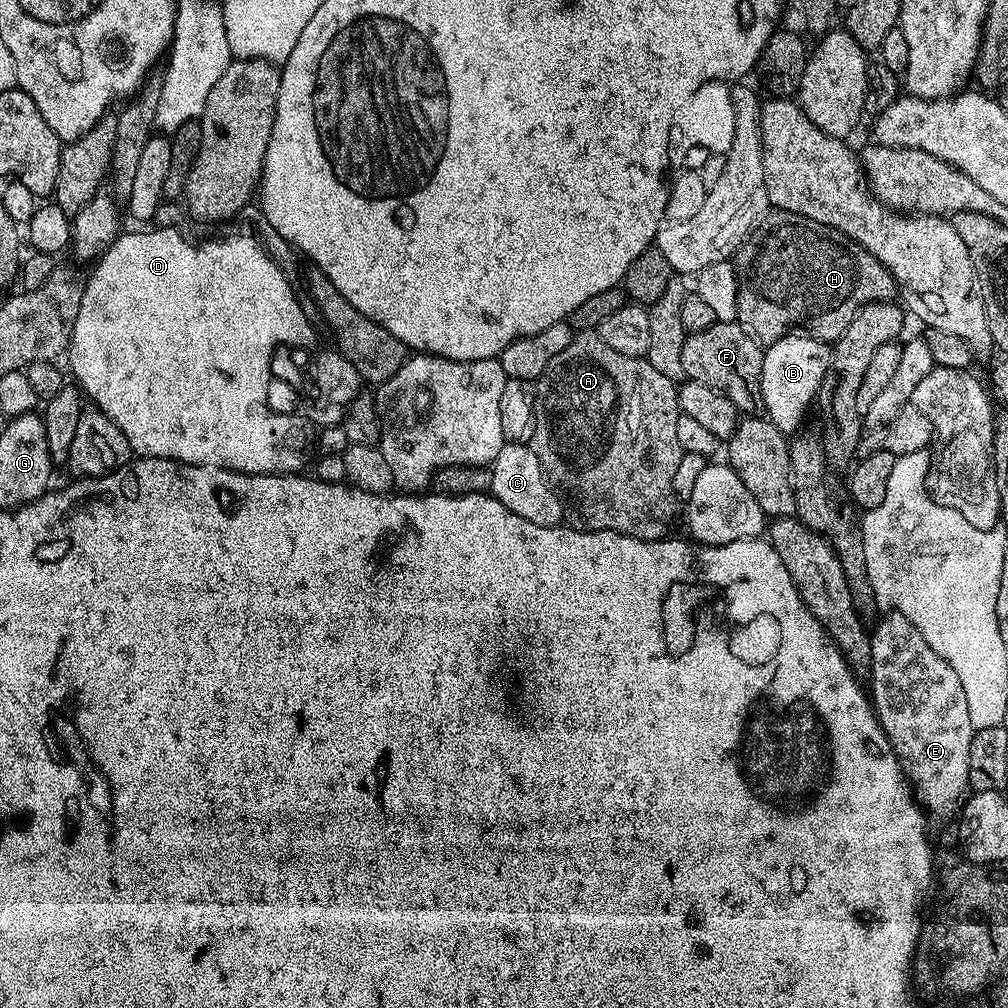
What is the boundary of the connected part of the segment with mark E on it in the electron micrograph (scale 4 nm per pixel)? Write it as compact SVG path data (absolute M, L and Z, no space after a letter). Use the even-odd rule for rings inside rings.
M888 614L885 616L888 617L880 621L876 626L876 630L872 630L870 634L872 638L872 667L870 669L870 677L872 676L872 688L870 684L872 706L876 710L876 717L880 719L880 725L894 750L894 754L900 760L900 766L904 769L904 775L908 783L911 784L914 789L914 796L920 807L924 809L929 817L935 818L935 816L937 816L940 820L948 820L955 812L957 815L957 813L961 811L962 801L969 791L970 742L972 741L974 730L970 726L970 706L966 706L966 690L962 690L962 681L958 678L958 674L954 674L950 662L946 662L941 656L934 654L930 642L926 642L926 638L922 638L918 626L914 626L914 622L910 622L910 618L899 614Z

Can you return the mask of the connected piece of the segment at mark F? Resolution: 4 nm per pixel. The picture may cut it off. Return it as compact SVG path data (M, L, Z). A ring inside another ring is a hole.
M736 320L730 323L716 321L704 331L689 333L682 348L685 377L723 393L734 402L737 411L744 414L764 412L764 399L760 389L763 361L764 348L748 328Z

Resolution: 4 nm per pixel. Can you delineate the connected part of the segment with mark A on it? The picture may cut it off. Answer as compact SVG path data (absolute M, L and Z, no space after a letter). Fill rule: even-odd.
M593 330L573 335L570 346L566 346L566 350L562 350L562 354L558 354L558 358L554 358L554 362L550 362L539 380L535 381L534 391L536 420L532 423L530 447L538 458L538 466L543 470L548 485L558 493L564 503L567 523L581 532L617 532L639 540L665 539L671 533L668 531L675 526L676 519L679 516L681 519L682 516L681 497L672 489L678 462L685 454L678 442L678 418L682 413L677 385L670 378L666 378L666 374L658 374L658 370L654 370L654 366L650 366L644 356L627 356L618 354L618 350L610 350L610 346L602 342L599 331Z

